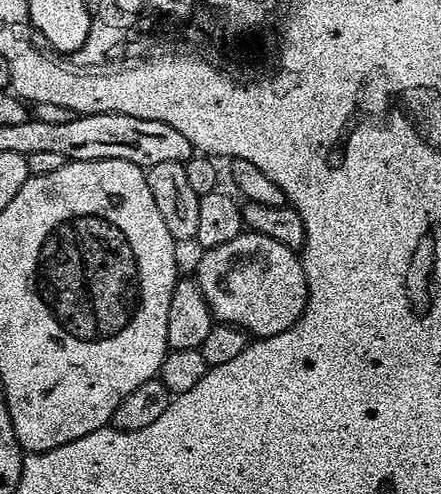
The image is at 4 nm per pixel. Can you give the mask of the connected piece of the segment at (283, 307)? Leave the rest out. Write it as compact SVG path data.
M245 229L240 232L238 237L234 237L234 241L226 241L226 245L214 245L213 247L207 248L201 255L204 256L196 263L194 278L197 285L202 289L202 297L206 297L206 305L212 311L213 320L221 323L229 323L235 327L241 327L243 331L248 332L249 336L265 339L266 337L274 337L278 333L290 329L290 325L294 325L298 321L301 313L306 309L308 282L306 281L306 273L304 272L301 256L293 248L282 245L282 241L274 241L274 237L262 237L262 233L254 233Z

